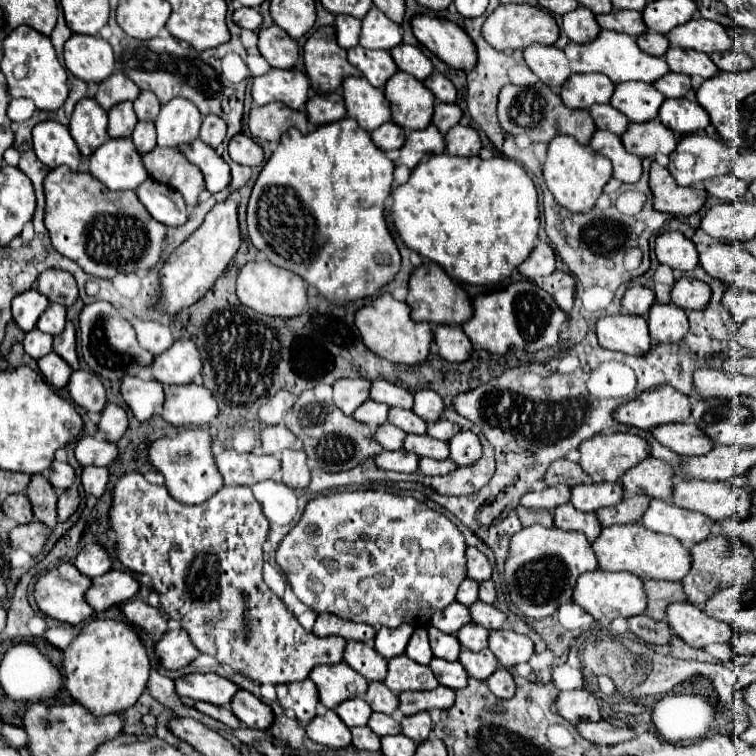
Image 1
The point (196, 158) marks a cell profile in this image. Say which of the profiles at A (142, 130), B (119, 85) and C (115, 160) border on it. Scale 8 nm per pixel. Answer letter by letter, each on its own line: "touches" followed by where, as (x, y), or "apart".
A: apart
B: apart
C: apart

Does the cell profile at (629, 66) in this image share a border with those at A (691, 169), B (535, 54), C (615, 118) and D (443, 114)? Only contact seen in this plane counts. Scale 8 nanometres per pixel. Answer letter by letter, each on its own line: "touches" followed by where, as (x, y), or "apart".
A: apart
B: touches (568, 61)
C: apart
D: apart

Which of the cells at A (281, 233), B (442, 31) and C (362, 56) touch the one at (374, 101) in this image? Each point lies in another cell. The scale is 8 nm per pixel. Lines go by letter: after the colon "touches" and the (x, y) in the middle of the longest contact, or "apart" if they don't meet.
A: touches (359, 124)
B: apart
C: touches (370, 83)

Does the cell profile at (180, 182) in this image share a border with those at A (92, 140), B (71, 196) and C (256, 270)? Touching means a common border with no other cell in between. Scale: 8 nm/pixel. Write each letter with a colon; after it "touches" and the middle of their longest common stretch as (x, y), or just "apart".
A: apart
B: apart
C: apart

